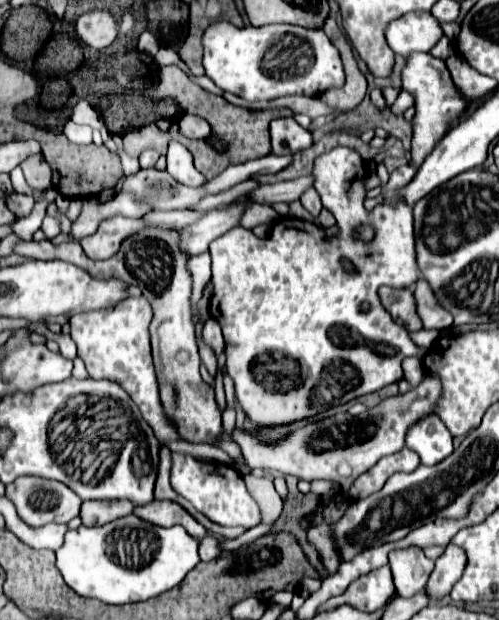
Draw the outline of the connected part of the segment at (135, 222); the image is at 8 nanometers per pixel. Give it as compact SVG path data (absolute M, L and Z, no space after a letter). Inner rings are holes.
M122 215L108 217L98 225L98 231L90 237L80 239L80 245L84 253L94 261L110 259L118 247L124 243L124 239L134 237L142 227L150 227L152 223L146 219L128 219Z

